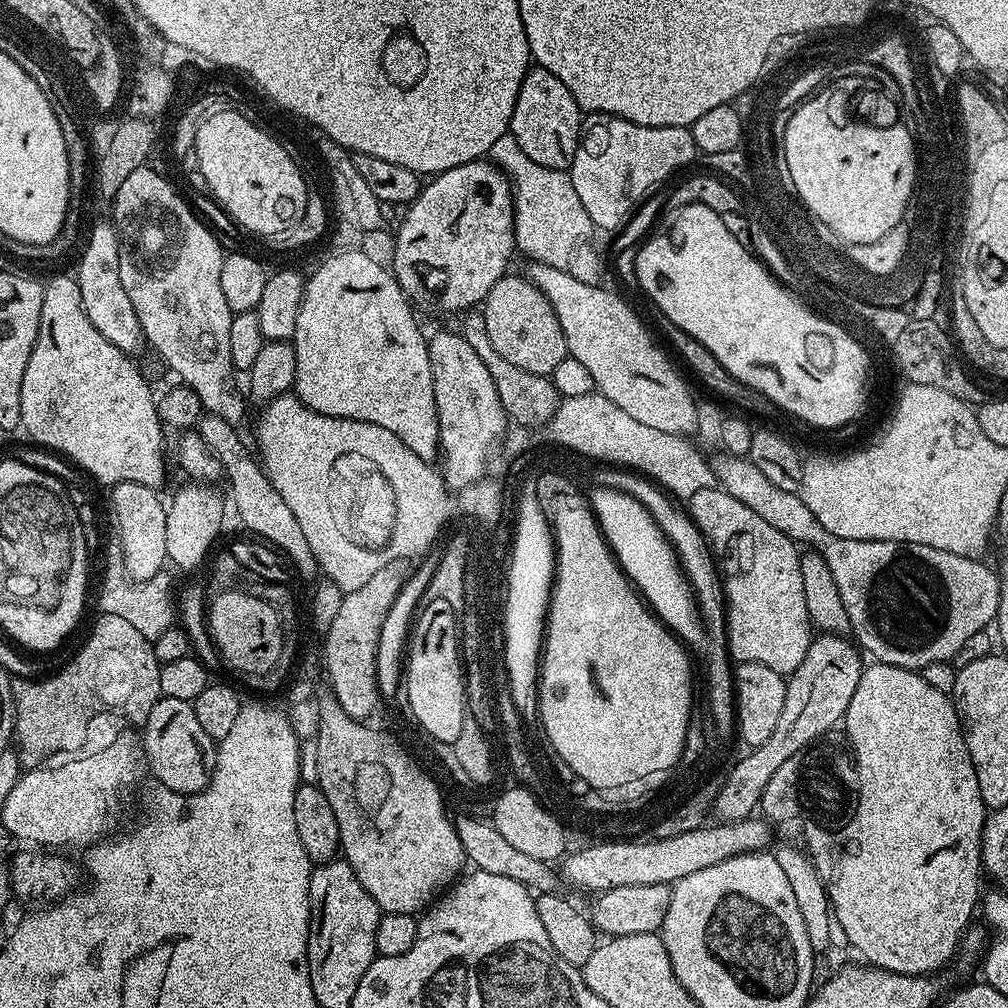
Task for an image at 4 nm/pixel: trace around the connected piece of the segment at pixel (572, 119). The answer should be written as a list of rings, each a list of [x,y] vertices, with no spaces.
[[[539,66],[529,67],[522,86],[518,90],[518,102],[514,102],[510,134],[522,146],[522,154],[538,166],[550,166],[550,170],[571,169],[574,154],[578,150],[582,127],[582,109],[558,78],[550,70]]]

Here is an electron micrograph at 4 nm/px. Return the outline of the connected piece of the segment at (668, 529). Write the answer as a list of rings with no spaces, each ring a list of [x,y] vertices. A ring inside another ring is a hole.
[[[623,467],[597,468],[591,473],[592,484],[597,488],[613,488],[630,498],[634,498],[654,518],[654,522],[664,532],[664,537],[672,543],[676,559],[688,577],[688,585],[696,597],[696,607],[700,610],[700,620],[704,623],[704,632],[710,638],[710,647],[716,656],[720,656],[720,664],[730,656],[729,652],[720,652],[720,644],[726,640],[726,601],[724,598],[724,581],[721,577],[715,556],[708,546],[708,540],[702,530],[692,521],[692,517],[671,495],[657,486],[652,480],[645,478]]]

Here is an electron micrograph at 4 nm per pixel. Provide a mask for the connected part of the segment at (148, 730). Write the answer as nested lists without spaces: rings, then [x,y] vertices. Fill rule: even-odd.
[[[161,696],[159,704],[154,706],[154,710],[151,714],[146,718],[146,722],[142,725],[142,732],[144,732],[144,752],[142,748],[142,756],[148,759],[148,764],[152,767],[152,772],[156,775],[155,783],[160,786],[166,786],[170,790],[174,790],[178,794],[182,794],[183,796],[192,796],[195,792],[200,792],[204,787],[208,785],[210,782],[210,778],[212,777],[211,771],[212,767],[216,765],[216,750],[217,745],[212,741],[211,738],[206,734],[206,730],[202,730],[201,724],[198,722],[198,714],[194,714],[192,712],[192,704],[185,702],[182,698],[166,698],[165,696]]]

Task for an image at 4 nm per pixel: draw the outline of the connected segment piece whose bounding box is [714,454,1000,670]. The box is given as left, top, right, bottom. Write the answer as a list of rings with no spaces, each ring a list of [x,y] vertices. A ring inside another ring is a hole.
[[[720,454],[720,457],[714,460],[714,480],[724,491],[729,492],[734,498],[738,498],[738,502],[750,506],[750,510],[754,510],[754,514],[758,514],[758,518],[770,522],[770,526],[774,526],[774,530],[786,534],[791,540],[799,542],[801,545],[808,544],[804,546],[811,546],[815,551],[822,554],[822,558],[826,558],[826,566],[830,566],[830,574],[834,574],[834,583],[838,585],[838,595],[842,598],[842,606],[846,606],[846,618],[848,619],[848,627],[851,635],[854,637],[855,643],[859,645],[865,653],[868,651],[869,654],[872,655],[871,659],[873,661],[913,670],[925,668],[930,662],[942,662],[943,660],[951,661],[958,654],[958,650],[962,650],[962,646],[966,646],[966,642],[969,638],[974,634],[985,631],[985,629],[995,621],[996,611],[998,610],[998,598],[1000,597],[1000,578],[997,569],[995,567],[987,568],[987,566],[983,564],[985,562],[983,559],[950,554],[950,550],[934,550],[934,546],[918,546],[918,542],[838,538],[834,534],[827,532],[825,528],[820,525],[818,520],[814,518],[814,514],[810,514],[806,502],[799,494],[791,492],[790,490],[781,490],[778,486],[774,486],[774,482],[770,482],[770,478],[766,478],[766,474],[762,474],[762,470],[758,470],[758,466],[754,466],[751,459],[743,456]]]

